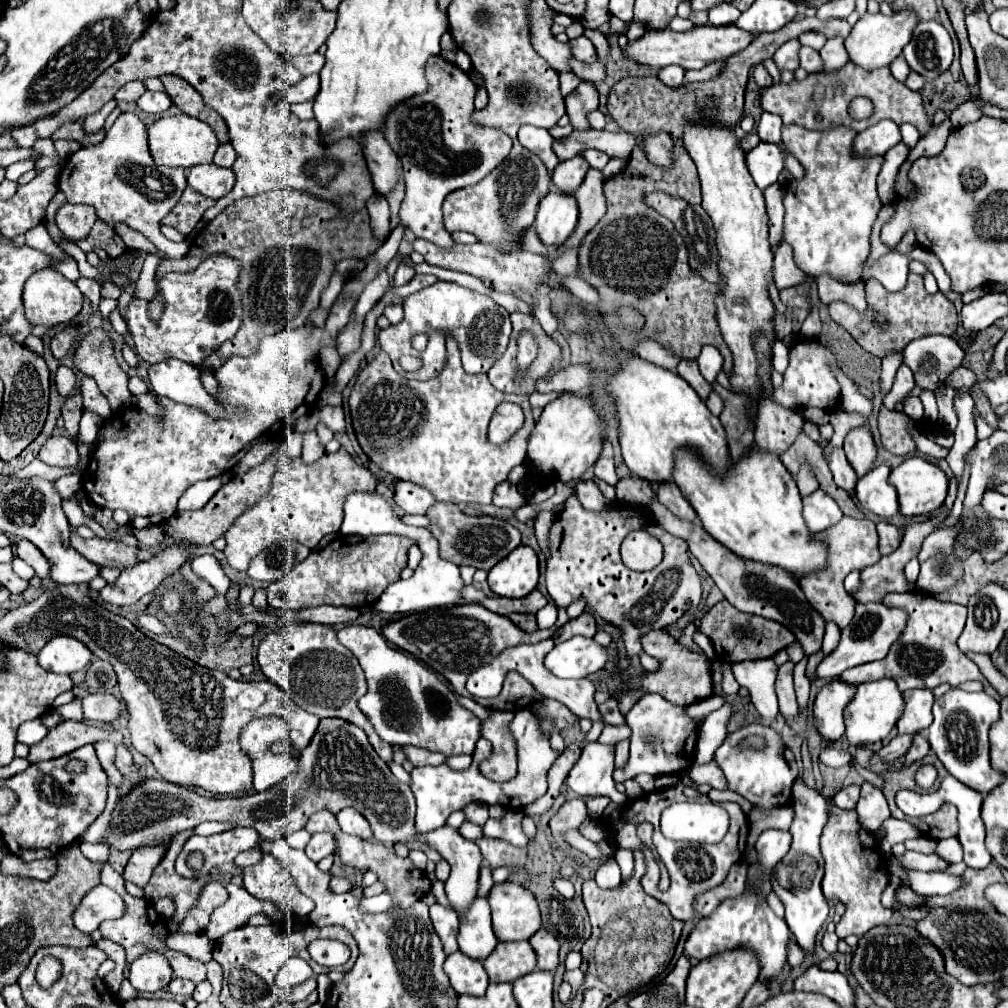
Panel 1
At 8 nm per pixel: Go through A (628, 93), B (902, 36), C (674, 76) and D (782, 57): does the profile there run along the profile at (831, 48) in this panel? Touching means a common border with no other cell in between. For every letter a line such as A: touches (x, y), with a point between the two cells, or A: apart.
A: touches (836, 36)
B: touches (845, 49)
C: apart
D: apart

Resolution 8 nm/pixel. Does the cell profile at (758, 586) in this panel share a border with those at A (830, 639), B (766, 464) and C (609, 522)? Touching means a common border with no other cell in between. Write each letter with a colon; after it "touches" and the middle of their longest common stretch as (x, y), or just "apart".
A: touches (823, 636)
B: touches (745, 559)
C: touches (667, 529)

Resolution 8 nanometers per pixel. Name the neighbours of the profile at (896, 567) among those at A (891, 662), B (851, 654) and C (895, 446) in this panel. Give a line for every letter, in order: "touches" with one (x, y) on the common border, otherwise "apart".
A: touches (897, 592)
B: touches (870, 602)
C: apart

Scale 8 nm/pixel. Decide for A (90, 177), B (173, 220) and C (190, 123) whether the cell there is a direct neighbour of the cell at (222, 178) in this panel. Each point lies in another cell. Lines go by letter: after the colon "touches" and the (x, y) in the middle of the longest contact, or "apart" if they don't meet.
A: touches (186, 177)
B: touches (200, 193)
C: touches (199, 164)

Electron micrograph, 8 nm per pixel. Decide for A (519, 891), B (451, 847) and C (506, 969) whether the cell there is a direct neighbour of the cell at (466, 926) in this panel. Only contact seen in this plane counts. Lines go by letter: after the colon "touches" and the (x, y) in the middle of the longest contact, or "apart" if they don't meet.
A: touches (490, 920)
B: touches (468, 907)
C: touches (491, 952)

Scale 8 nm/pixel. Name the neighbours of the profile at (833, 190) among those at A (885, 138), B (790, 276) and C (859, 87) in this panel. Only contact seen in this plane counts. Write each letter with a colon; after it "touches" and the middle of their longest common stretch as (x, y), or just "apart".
A: touches (862, 155)
B: touches (794, 260)
C: touches (821, 129)

